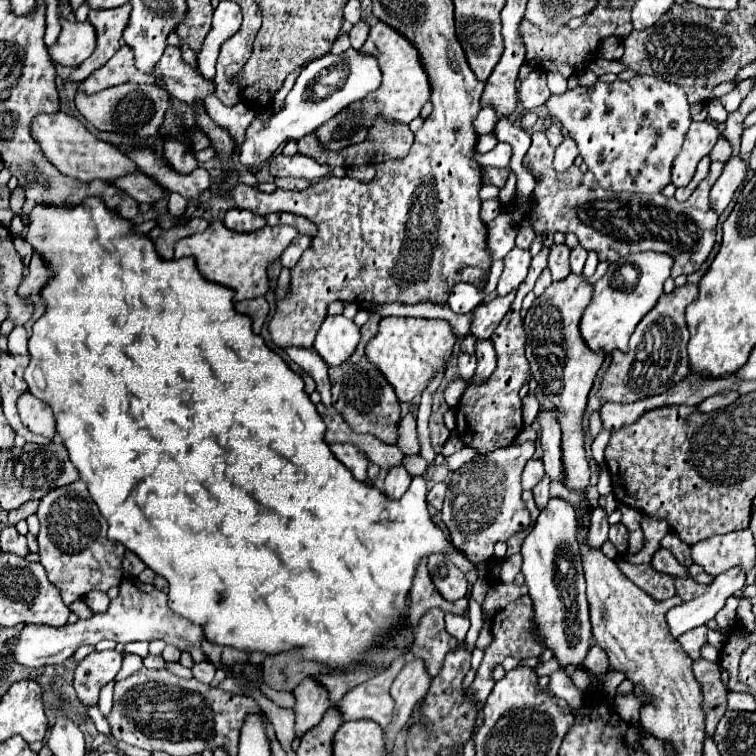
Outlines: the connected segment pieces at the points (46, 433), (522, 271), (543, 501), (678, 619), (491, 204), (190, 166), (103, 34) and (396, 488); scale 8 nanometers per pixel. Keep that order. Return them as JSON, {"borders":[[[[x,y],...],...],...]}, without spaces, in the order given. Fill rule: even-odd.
{"borders":[[[[24,393],[20,397],[18,411],[20,411],[22,423],[32,433],[38,433],[46,439],[52,439],[56,435],[56,419],[54,419],[52,409],[46,403],[40,403],[40,399],[36,399],[34,395]]],[[[514,247],[506,259],[504,259],[504,271],[502,271],[502,277],[498,281],[498,295],[508,295],[510,291],[516,291],[526,275],[528,275],[528,267],[530,267],[530,261],[532,261],[532,255],[528,249],[518,249]]],[[[546,475],[546,477],[532,489],[532,493],[534,493],[534,501],[536,501],[536,505],[538,505],[540,511],[548,505],[548,483],[550,483],[550,477]]],[[[732,567],[720,573],[706,589],[704,595],[672,607],[668,611],[668,625],[672,635],[680,637],[682,633],[706,625],[714,615],[724,607],[726,599],[738,593],[746,583],[746,571],[742,567]]],[[[488,199],[488,201],[482,203],[480,217],[482,217],[484,223],[490,223],[498,213],[500,213],[500,201],[498,199]]],[[[174,139],[164,141],[164,163],[182,175],[198,169],[198,161],[194,159],[192,151],[184,151],[184,147],[180,147],[180,143]]],[[[126,3],[118,9],[108,9],[108,11],[90,11],[88,21],[96,27],[98,47],[82,65],[78,65],[72,71],[72,75],[66,79],[66,83],[68,81],[82,83],[92,71],[102,67],[120,49],[122,31],[126,29],[126,25],[130,21],[130,5]]],[[[402,465],[392,467],[384,481],[384,495],[388,499],[400,499],[404,491],[410,487],[410,481],[412,481],[412,475]]]]}

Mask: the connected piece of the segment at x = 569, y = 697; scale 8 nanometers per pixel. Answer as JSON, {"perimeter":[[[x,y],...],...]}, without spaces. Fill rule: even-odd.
{"perimeter":[[[560,669],[550,675],[550,684],[548,691],[556,697],[562,697],[568,701],[568,705],[572,709],[582,705],[582,693],[573,684],[572,680],[565,674],[563,669]]]}

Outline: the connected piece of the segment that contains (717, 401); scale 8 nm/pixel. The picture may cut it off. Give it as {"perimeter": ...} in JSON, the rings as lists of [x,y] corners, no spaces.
{"perimeter":[[[726,391],[726,393],[720,393],[720,395],[714,395],[714,397],[708,397],[706,401],[702,401],[698,405],[700,411],[714,411],[714,409],[720,409],[720,407],[726,407],[730,405],[732,401],[736,401],[740,397],[740,393],[736,391]]]}

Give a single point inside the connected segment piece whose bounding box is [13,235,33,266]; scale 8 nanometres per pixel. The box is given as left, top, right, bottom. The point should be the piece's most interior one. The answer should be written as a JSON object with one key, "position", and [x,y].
{"position":[24,249]}

